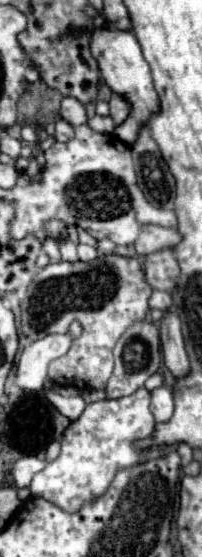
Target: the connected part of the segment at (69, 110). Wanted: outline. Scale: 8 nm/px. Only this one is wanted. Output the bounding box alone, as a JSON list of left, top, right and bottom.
[58,98,88,126]

